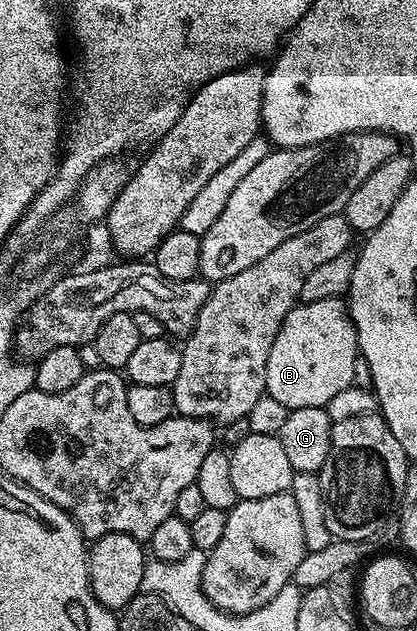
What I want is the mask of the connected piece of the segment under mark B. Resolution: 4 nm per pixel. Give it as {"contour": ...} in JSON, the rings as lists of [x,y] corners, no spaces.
{"contour":[[[340,297],[319,299],[294,305],[283,319],[271,355],[267,355],[265,392],[289,410],[324,407],[331,398],[354,384],[359,369],[357,332],[349,317],[349,306]]]}

